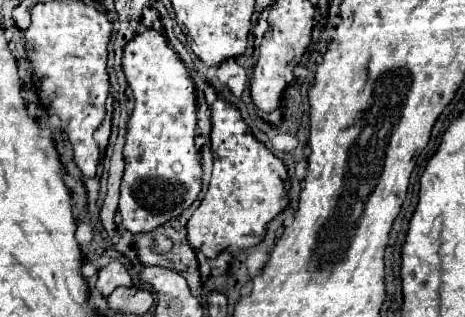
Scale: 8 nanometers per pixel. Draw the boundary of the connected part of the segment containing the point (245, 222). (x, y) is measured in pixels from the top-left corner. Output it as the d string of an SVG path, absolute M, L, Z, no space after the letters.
M222 98L212 104L212 154L214 170L208 192L186 224L188 244L202 250L206 258L216 258L224 250L238 252L258 244L268 222L288 206L288 172L284 162L254 138L240 110Z

